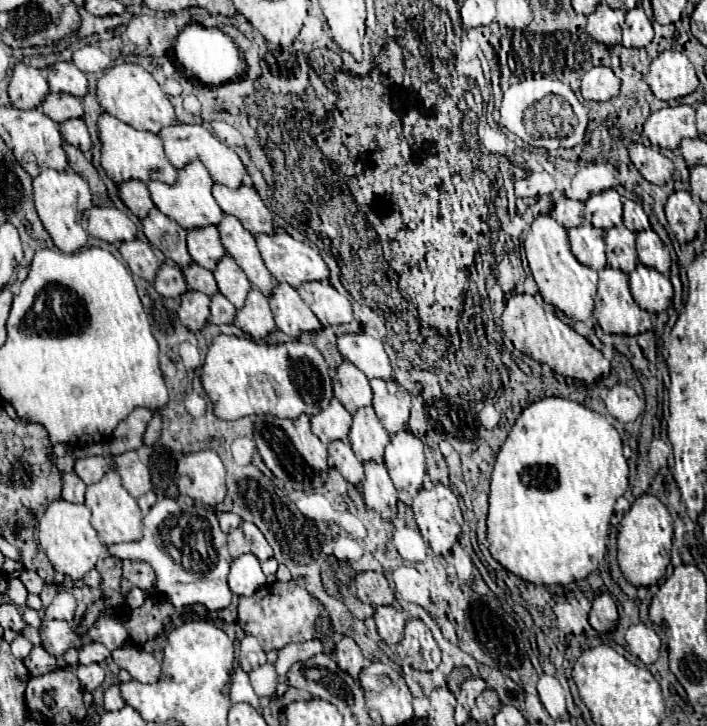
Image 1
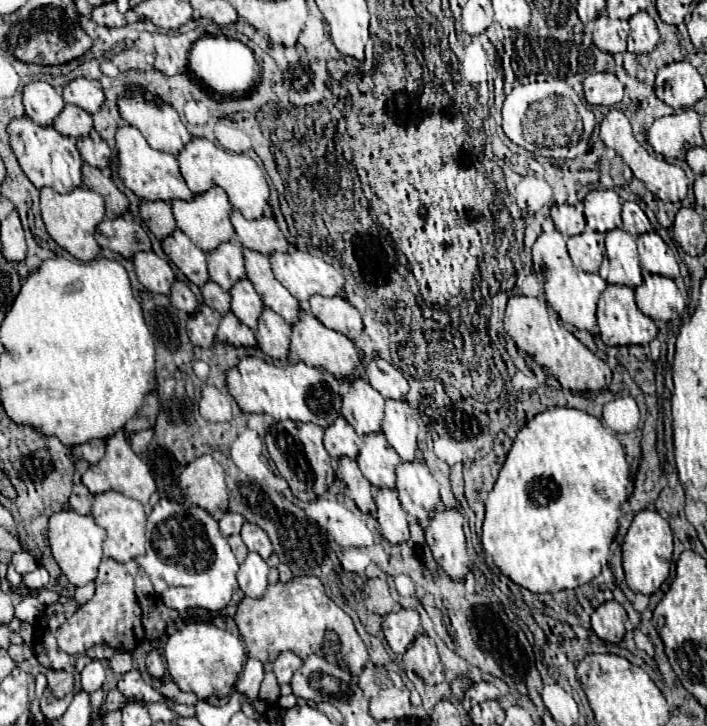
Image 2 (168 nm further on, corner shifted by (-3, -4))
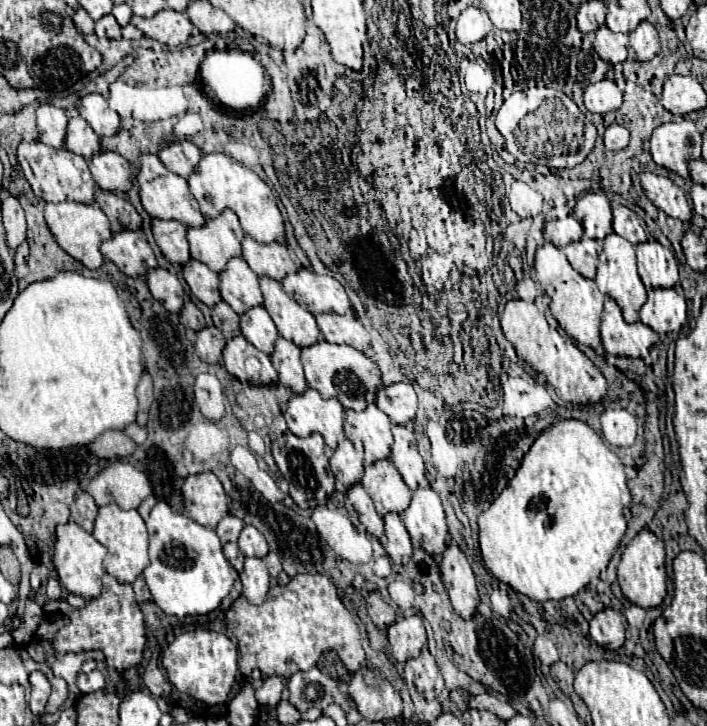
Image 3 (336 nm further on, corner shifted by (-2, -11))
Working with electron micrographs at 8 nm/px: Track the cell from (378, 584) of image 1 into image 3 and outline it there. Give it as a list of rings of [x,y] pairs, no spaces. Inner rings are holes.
[[[372,591],[366,597],[366,607],[368,607],[368,617],[372,619],[372,623],[378,629],[386,629],[386,627],[390,627],[394,623],[396,611],[384,601],[384,597],[382,597],[380,591]]]

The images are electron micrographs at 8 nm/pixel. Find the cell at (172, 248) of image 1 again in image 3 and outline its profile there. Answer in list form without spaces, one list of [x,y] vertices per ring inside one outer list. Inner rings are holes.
[[[188,259],[182,263],[182,275],[192,291],[202,303],[208,307],[214,307],[214,303],[220,301],[220,291],[218,291],[218,273],[210,271],[204,263],[196,259]]]

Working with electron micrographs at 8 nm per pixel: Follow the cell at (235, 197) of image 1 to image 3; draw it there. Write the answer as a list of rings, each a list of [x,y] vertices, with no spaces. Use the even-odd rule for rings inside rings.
[[[248,235],[242,239],[242,257],[250,265],[250,269],[258,275],[268,275],[272,279],[282,279],[286,273],[296,271],[296,261],[292,259],[288,247],[284,243],[268,243],[262,245]]]

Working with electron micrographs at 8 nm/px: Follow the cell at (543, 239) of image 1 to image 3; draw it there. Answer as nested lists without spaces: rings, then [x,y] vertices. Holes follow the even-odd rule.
[[[544,243],[536,251],[534,259],[534,275],[536,281],[542,285],[544,293],[552,299],[550,301],[550,311],[554,319],[560,323],[560,327],[576,341],[582,345],[588,345],[596,349],[600,345],[600,315],[602,315],[602,305],[606,301],[606,295],[602,295],[592,279],[582,277],[578,271],[574,271],[560,247],[554,247],[552,243]]]

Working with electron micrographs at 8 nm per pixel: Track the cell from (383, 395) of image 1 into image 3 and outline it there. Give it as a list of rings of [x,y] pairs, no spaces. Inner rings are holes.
[[[392,425],[392,455],[390,461],[400,471],[402,479],[410,489],[416,489],[418,485],[426,485],[424,479],[424,461],[416,449],[416,437],[414,431],[402,425]]]

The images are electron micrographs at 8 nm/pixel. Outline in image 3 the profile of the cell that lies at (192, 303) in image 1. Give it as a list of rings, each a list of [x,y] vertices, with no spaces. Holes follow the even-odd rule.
[[[204,327],[202,331],[196,333],[194,349],[198,351],[198,357],[204,363],[218,363],[222,359],[222,349],[226,345],[226,339],[218,327]]]

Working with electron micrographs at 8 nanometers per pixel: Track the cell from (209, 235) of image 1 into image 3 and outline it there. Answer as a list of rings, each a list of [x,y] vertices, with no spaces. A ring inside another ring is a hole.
[[[234,257],[226,263],[226,269],[218,273],[220,295],[236,311],[244,313],[254,305],[262,305],[262,293],[258,287],[258,275],[248,267],[242,257]]]

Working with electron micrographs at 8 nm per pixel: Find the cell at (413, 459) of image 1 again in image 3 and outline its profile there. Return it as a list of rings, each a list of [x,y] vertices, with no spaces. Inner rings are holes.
[[[418,487],[412,491],[408,509],[400,515],[410,537],[416,539],[430,555],[440,555],[448,543],[448,527],[440,495],[432,487]]]

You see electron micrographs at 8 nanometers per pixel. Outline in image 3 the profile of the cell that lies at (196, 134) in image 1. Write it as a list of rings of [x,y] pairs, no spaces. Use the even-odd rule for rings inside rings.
[[[206,153],[194,167],[192,175],[188,177],[188,187],[194,199],[200,205],[204,217],[216,217],[224,207],[232,209],[246,235],[256,239],[258,243],[272,243],[284,239],[284,221],[280,209],[276,205],[272,189],[246,165],[234,161],[224,153]]]

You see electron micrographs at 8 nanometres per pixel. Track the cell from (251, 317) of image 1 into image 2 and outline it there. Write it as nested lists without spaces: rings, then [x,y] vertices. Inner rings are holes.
[[[265,308],[257,328],[259,348],[273,360],[285,362],[289,356],[289,336],[291,336],[291,326],[279,314]]]

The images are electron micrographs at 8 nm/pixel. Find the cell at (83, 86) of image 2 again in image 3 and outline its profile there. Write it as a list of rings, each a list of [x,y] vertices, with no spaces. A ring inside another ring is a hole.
[[[90,93],[90,95],[84,95],[82,99],[78,99],[76,111],[88,121],[88,125],[98,135],[114,135],[118,131],[118,125],[120,125],[118,113],[114,109],[110,109],[108,101],[98,93]]]

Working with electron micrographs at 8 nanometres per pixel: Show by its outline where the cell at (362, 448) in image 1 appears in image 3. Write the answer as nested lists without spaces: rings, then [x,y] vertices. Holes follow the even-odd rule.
[[[380,459],[378,463],[364,467],[364,477],[360,483],[372,497],[380,515],[386,515],[388,511],[402,513],[410,505],[412,493],[390,459]]]

